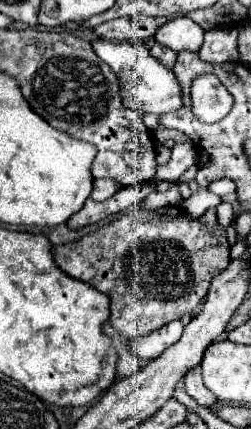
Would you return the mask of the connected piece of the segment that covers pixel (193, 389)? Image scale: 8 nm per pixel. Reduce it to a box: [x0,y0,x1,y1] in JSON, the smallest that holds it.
[184,366,216,406]

